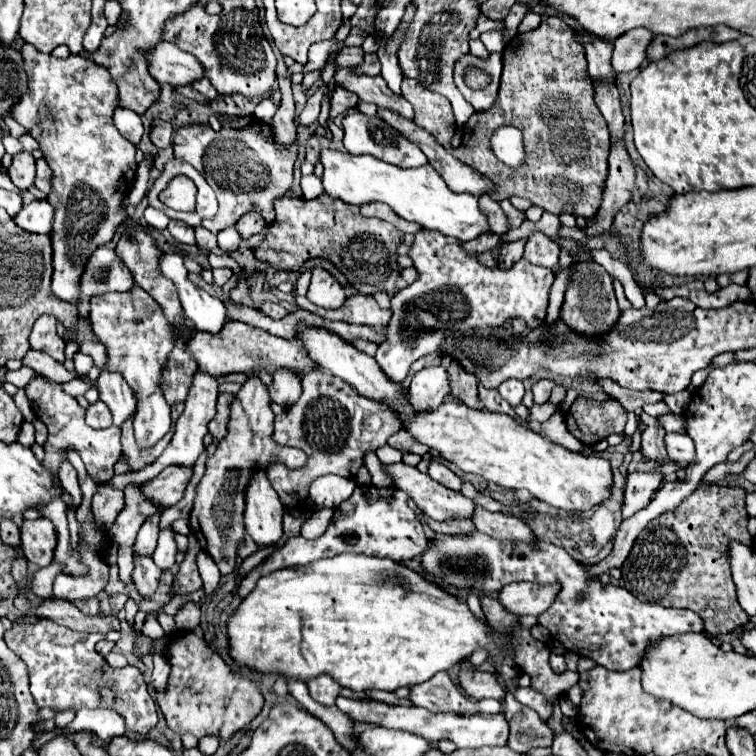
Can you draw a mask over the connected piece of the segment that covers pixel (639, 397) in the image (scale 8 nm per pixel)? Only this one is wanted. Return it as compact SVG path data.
M593 378L593 382L599 384L609 396L619 400L627 412L633 412L633 410L641 408L643 404L657 402L657 394L655 392L633 392L633 390L627 390L627 388L619 386L617 382L611 382L609 378Z

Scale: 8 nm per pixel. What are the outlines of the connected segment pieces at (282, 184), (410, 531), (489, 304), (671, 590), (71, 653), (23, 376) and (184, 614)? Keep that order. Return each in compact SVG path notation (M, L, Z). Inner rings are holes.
M253 120L251 126L243 130L219 132L203 124L183 126L173 136L173 150L175 158L185 160L197 168L217 194L219 212L215 218L203 222L203 226L209 226L213 234L227 226L235 226L237 220L251 210L257 210L267 220L267 224L271 224L275 220L275 200L285 196L293 184L293 162L297 156L297 146L281 152L275 144L271 126L259 120Z
M357 486L353 496L335 508L333 520L321 538L307 540L303 536L289 536L283 544L275 548L271 556L267 556L259 566L255 566L241 580L237 588L237 596L239 598L249 596L261 576L267 576L279 568L305 566L315 560L333 558L341 552L347 552L349 546L351 546L351 552L367 554L367 556L381 556L381 558L385 556L385 558L391 558L393 562L405 562L423 554L423 550L427 550L427 538L425 538L421 520L417 518L415 510L409 506L409 500L411 498L407 498L403 490Z
M419 230L415 234L409 258L419 276L411 286L391 296L393 316L385 330L385 342L379 344L375 354L383 372L395 382L407 378L415 360L437 352L447 336L475 328L501 328L515 318L525 320L531 330L545 322L549 292L555 280L551 268L535 266L525 258L507 270L499 270L499 266L487 268L457 238L435 234L435 230Z
M701 486L689 498L685 498L673 512L667 512L655 518L635 540L631 554L623 562L623 586L635 594L641 602L653 602L661 606L675 606L693 610L703 618L705 632L711 636L733 632L749 622L747 612L737 602L737 586L731 578L729 562L727 562L727 544L731 540L739 540L751 544L753 538L747 532L749 514L745 510L745 488L741 486Z
M49 618L37 622L15 622L11 630L5 632L7 646L27 664L31 694L37 706L47 706L57 712L67 708L113 708L125 722L127 730L137 736L147 736L147 732L157 724L157 706L147 692L143 674L135 668L111 668L105 658L95 650L95 644L101 640L120 639L120 632L113 631L106 635L97 633L75 632L63 628Z
M21 366L19 370L7 370L7 372L5 372L5 380L11 382L11 384L15 384L17 388L25 388L25 384L27 384L33 376L35 376L35 372L33 372L31 368L27 368L27 366Z
M187 600L175 614L175 624L179 630L193 630L199 624L199 616L201 616L199 606L193 604L191 600Z

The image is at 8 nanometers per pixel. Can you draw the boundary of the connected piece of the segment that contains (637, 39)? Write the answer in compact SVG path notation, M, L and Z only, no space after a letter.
M643 28L629 30L627 34L619 36L613 42L615 50L611 58L615 72L621 74L639 68L647 60L647 46L651 44L651 40L653 40L651 30L643 30Z

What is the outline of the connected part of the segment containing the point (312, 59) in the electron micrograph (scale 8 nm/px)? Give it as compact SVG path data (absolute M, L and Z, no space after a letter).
M331 38L327 42L319 42L315 46L311 46L311 52L309 52L309 62L307 62L307 70L305 72L311 72L311 70L317 70L321 68L331 54L337 54L345 44L339 42L337 38Z

